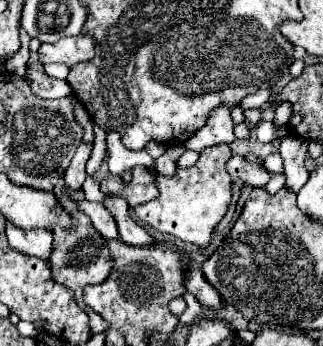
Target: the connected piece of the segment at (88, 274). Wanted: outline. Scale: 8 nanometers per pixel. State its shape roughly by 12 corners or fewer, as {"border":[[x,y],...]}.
{"border":[[90,221],[54,229],[50,269],[86,309],[86,285],[104,283],[112,257]]}

